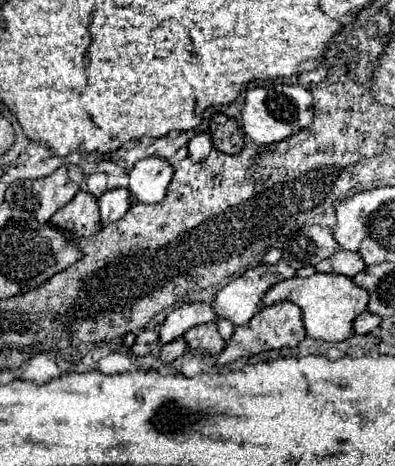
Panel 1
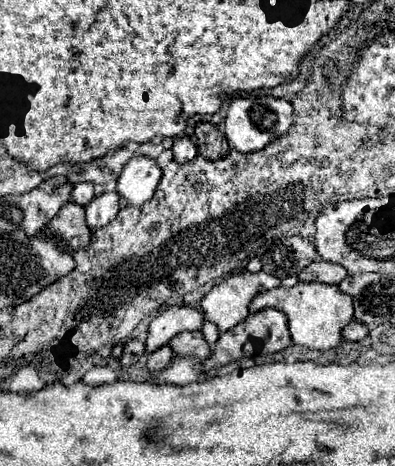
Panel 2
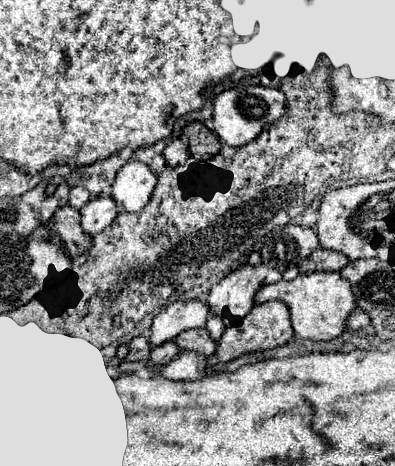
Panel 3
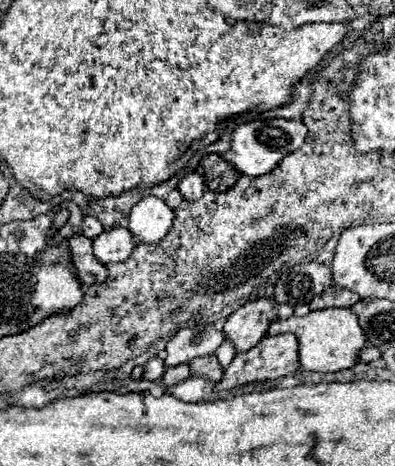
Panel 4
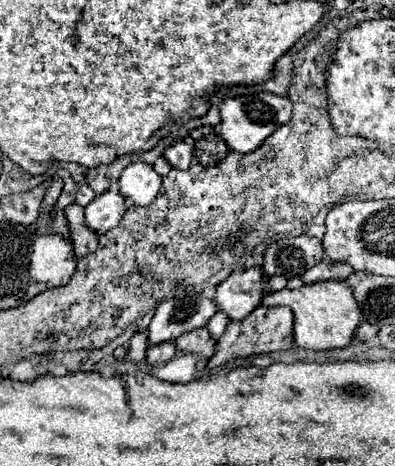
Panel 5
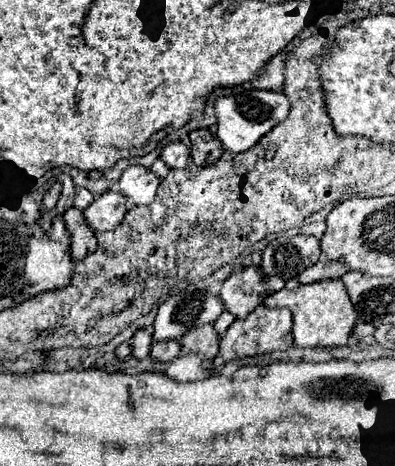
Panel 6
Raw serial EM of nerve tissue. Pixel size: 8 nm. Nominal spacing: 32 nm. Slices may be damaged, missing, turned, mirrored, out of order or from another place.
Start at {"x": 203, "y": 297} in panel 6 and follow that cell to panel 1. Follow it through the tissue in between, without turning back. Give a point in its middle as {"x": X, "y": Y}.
{"x": 179, "y": 321}

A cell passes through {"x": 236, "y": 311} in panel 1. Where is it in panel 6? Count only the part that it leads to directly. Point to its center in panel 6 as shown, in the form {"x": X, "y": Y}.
{"x": 242, "y": 293}

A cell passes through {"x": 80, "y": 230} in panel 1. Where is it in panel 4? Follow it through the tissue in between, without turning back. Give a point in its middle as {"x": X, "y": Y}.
{"x": 90, "y": 272}

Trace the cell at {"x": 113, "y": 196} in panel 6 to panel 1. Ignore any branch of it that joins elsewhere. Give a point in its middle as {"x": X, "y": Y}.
{"x": 114, "y": 204}

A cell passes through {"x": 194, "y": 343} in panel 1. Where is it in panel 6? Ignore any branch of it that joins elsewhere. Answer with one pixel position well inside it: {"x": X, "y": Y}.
{"x": 204, "y": 340}

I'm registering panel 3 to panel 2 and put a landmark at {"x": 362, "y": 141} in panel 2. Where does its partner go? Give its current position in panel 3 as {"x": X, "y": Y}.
{"x": 362, "y": 124}

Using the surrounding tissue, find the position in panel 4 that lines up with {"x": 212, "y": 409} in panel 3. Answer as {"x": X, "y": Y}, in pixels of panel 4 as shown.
{"x": 212, "y": 435}

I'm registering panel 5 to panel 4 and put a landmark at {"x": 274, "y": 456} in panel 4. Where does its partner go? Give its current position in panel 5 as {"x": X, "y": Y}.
{"x": 271, "y": 433}

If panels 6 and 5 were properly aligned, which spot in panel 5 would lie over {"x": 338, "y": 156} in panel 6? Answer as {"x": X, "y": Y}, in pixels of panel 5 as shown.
{"x": 334, "y": 160}

